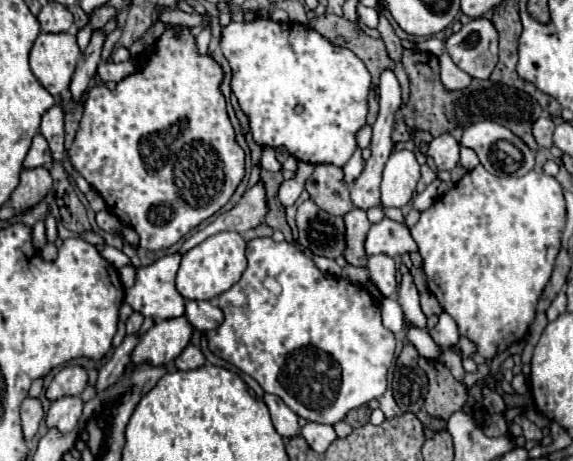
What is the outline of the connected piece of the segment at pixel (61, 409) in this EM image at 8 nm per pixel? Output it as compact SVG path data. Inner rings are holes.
M61 397L61 401L53 401L47 413L47 427L59 429L61 433L69 433L75 429L83 411L81 397Z

